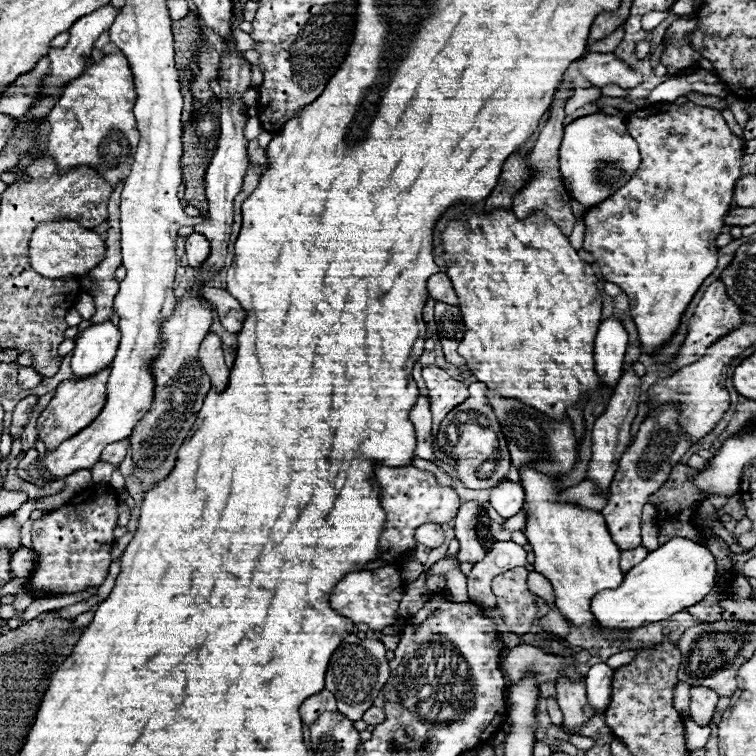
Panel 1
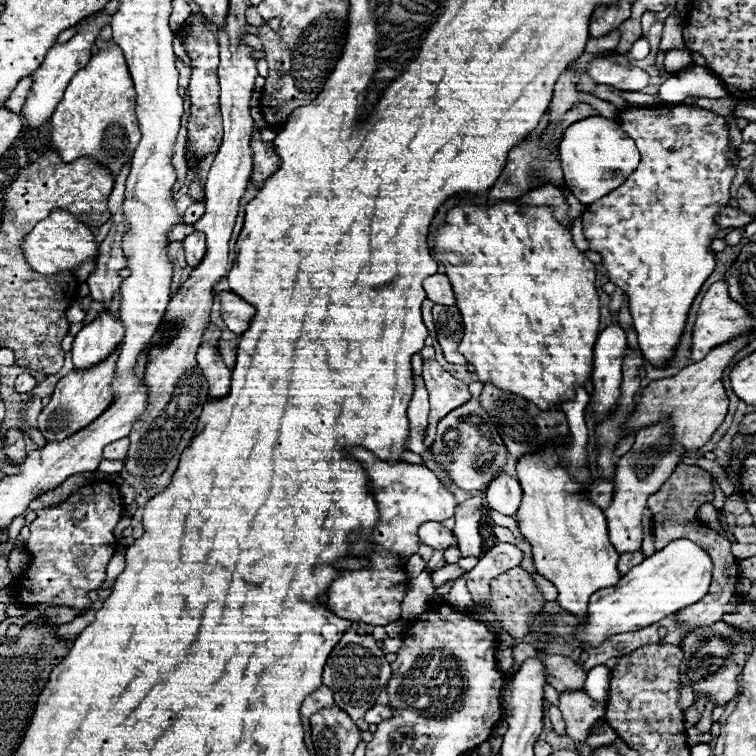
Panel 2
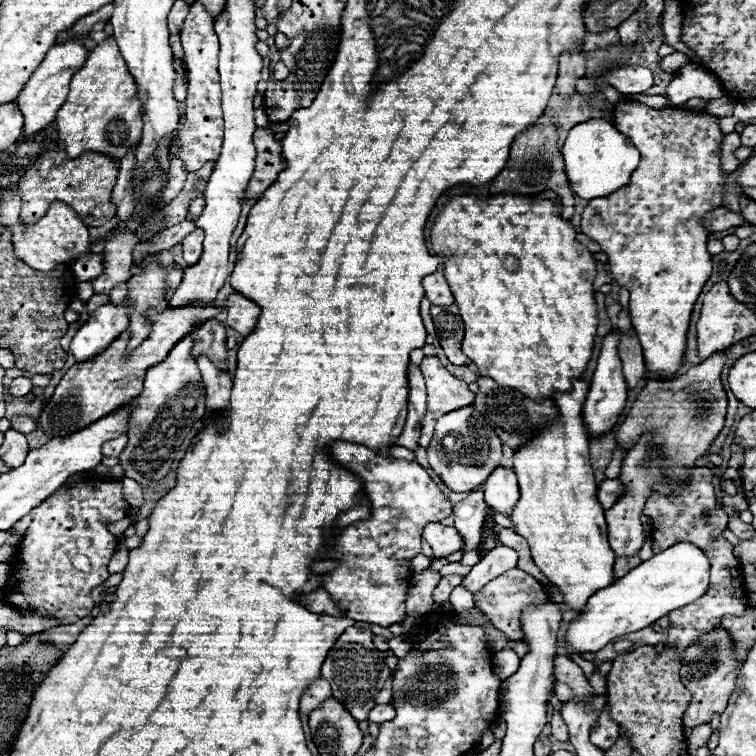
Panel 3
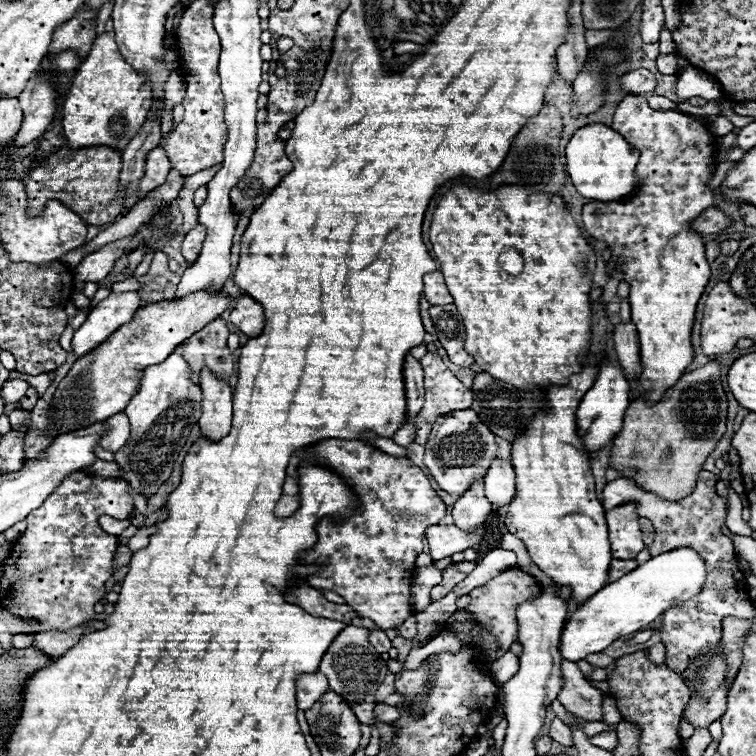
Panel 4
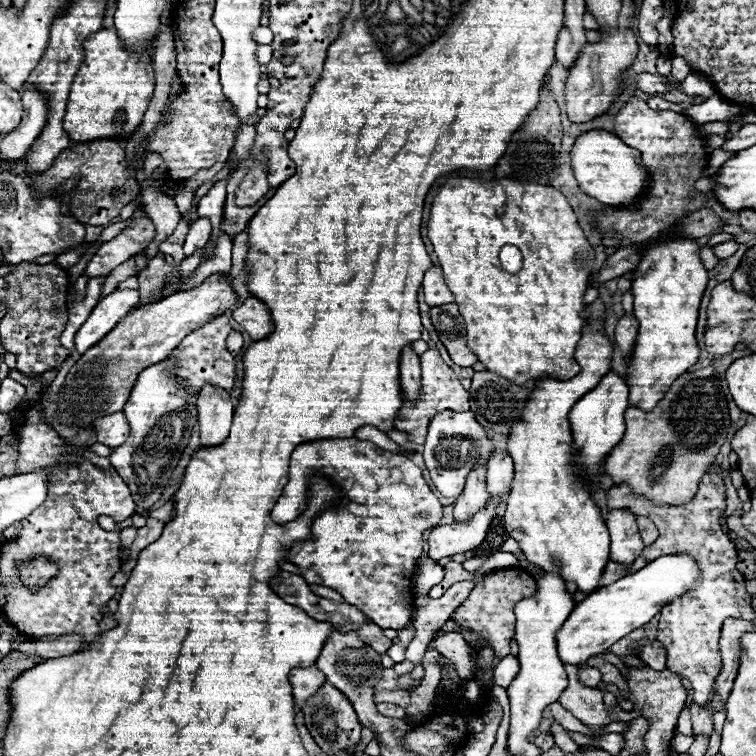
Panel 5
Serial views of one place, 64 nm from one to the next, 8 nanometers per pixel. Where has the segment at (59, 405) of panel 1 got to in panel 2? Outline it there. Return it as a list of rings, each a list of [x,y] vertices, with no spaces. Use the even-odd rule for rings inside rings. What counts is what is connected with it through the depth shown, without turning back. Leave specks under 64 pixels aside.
[[[122,342],[118,344],[118,348],[108,356],[104,358],[100,364],[92,366],[92,368],[86,368],[86,370],[72,370],[70,374],[66,374],[54,388],[54,394],[52,394],[52,400],[48,402],[48,406],[42,410],[42,414],[38,416],[38,430],[42,432],[42,436],[48,440],[48,442],[60,442],[64,440],[66,436],[72,436],[76,434],[76,430],[82,430],[86,428],[88,424],[92,424],[100,414],[106,412],[106,408],[110,408],[112,400],[114,400],[114,390],[112,390],[112,380],[116,376],[116,360],[118,360],[118,354],[120,354],[120,346]]]

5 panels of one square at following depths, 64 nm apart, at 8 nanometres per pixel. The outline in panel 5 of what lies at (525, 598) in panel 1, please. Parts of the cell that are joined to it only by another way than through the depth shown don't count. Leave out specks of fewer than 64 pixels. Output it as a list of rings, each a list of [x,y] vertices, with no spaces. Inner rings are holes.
[[[516,568],[496,570],[486,574],[480,582],[476,582],[468,600],[464,600],[462,606],[454,610],[450,620],[454,620],[462,630],[474,632],[486,646],[494,650],[494,656],[504,658],[510,654],[510,640],[514,638],[514,624],[516,624],[514,606],[516,602],[532,596],[534,592],[536,592],[536,580],[528,572]]]

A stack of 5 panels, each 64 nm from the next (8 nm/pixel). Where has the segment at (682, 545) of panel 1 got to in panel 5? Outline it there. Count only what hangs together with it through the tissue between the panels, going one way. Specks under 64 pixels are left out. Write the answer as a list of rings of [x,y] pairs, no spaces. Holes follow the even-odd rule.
[[[660,556],[636,574],[628,574],[622,580],[588,594],[582,602],[576,604],[564,626],[560,626],[556,632],[558,656],[562,664],[580,666],[586,664],[592,656],[604,654],[622,636],[650,622],[664,604],[672,602],[676,596],[682,596],[688,588],[692,588],[698,572],[700,570],[690,556]]]

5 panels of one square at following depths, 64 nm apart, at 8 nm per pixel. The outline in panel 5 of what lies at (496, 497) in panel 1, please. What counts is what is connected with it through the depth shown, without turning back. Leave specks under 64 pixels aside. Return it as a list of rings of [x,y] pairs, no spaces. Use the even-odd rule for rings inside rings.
[[[494,450],[486,466],[488,466],[486,484],[488,484],[490,496],[506,498],[510,494],[510,484],[512,484],[512,476],[514,476],[514,464],[512,464],[510,454],[506,450],[504,452]]]

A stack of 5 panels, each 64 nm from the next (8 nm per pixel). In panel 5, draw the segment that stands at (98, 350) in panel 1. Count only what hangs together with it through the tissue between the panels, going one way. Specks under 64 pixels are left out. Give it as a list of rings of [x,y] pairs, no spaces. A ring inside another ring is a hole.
[[[114,290],[104,296],[92,310],[90,318],[76,332],[76,350],[84,354],[88,348],[96,346],[96,342],[100,342],[120,322],[120,318],[138,306],[138,302],[138,290]]]

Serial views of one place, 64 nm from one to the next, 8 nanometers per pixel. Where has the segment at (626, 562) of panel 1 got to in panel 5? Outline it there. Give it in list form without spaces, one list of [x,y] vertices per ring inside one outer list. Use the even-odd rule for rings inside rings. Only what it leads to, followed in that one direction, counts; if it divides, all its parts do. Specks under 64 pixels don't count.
[[[608,562],[606,568],[604,568],[604,574],[602,574],[602,578],[600,578],[600,586],[608,586],[608,584],[624,578],[624,576],[628,574],[628,570],[630,570],[630,566],[626,566],[626,564]]]

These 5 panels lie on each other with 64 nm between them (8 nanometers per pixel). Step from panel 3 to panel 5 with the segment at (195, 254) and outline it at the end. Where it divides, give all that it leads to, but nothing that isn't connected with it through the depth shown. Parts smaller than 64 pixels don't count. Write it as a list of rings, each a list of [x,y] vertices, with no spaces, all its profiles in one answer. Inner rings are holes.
[[[198,218],[196,222],[190,224],[190,232],[186,236],[186,242],[184,242],[184,252],[186,256],[194,254],[196,250],[204,248],[206,242],[210,240],[210,232],[212,232],[212,226],[206,218]]]

